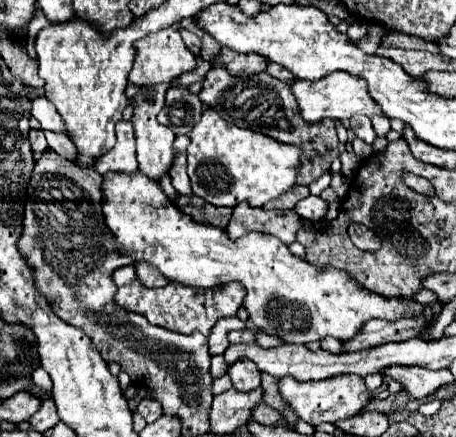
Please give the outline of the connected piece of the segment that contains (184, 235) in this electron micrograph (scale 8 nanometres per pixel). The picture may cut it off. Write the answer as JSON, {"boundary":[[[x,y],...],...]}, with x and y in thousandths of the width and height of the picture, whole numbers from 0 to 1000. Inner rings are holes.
{"boundary":[[[307,389],[289,398],[276,398],[276,394],[228,398],[224,435],[228,435],[224,485],[228,485],[237,522],[254,540],[254,558],[268,581],[289,586],[298,600],[307,595],[329,600],[355,627],[364,627],[368,641],[425,654],[425,659],[469,659],[469,654],[487,654],[500,645],[526,645],[539,659],[535,700],[548,714],[548,732],[570,755],[579,755],[583,764],[610,769],[627,787],[680,787],[680,783],[706,778],[711,769],[732,769],[741,778],[768,778],[772,769],[781,769],[794,741],[811,728],[873,732],[882,723],[934,723],[934,728],[947,723],[934,696],[912,696],[904,686],[882,686],[882,682],[842,682],[825,668],[803,664],[781,641],[768,641],[750,618],[737,618],[737,613],[697,618],[671,595],[658,595],[645,581],[636,581],[632,563],[618,558],[601,540],[588,540],[575,531],[548,531],[522,549],[504,549],[500,535],[482,522],[430,513],[425,503],[417,503],[417,494],[399,490],[368,458],[346,412],[329,412],[325,403],[311,403]]]}

